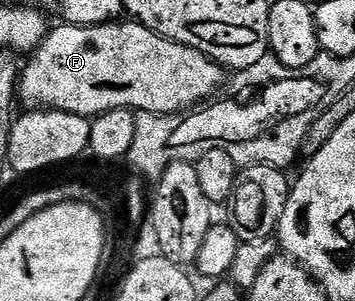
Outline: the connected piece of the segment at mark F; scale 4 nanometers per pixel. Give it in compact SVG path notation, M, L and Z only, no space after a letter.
M61 23L58 24L58 29L50 28L40 45L32 50L28 58L29 66L26 69L24 66L20 74L20 100L22 102L25 100L27 103L25 105L29 107L44 107L46 110L74 113L90 119L116 109L177 115L180 109L189 111L208 102L213 97L212 93L224 83L227 76L226 70L205 53L181 45L178 41L169 41L165 37L160 37L145 25L125 24L67 25Z

